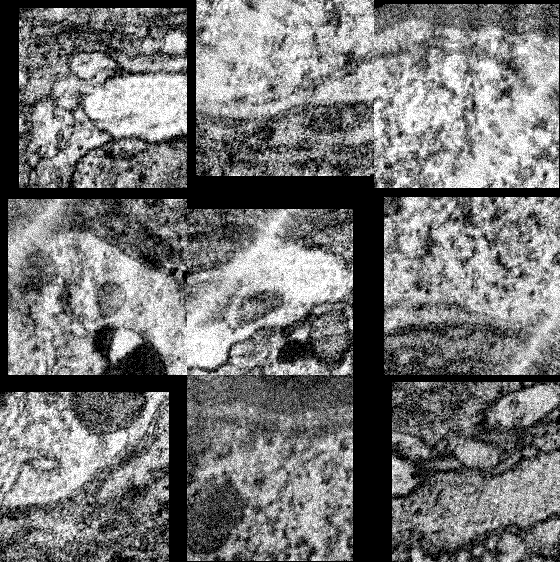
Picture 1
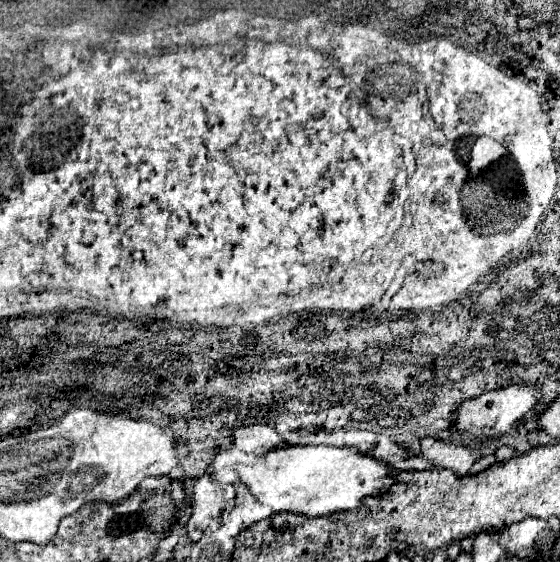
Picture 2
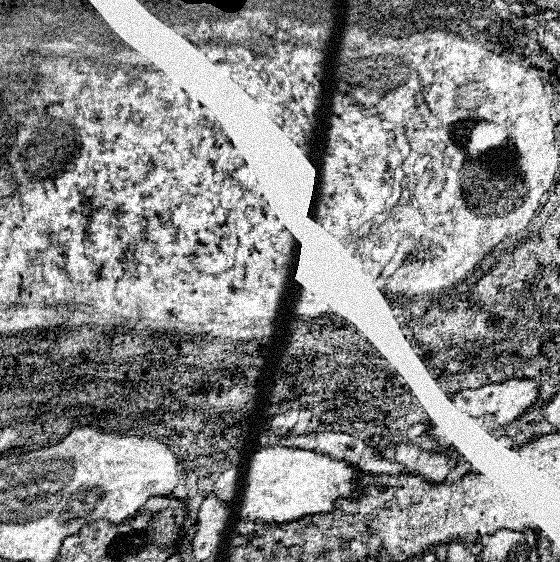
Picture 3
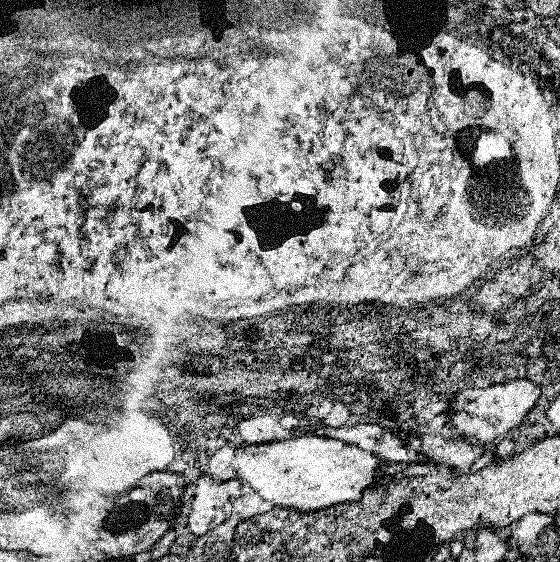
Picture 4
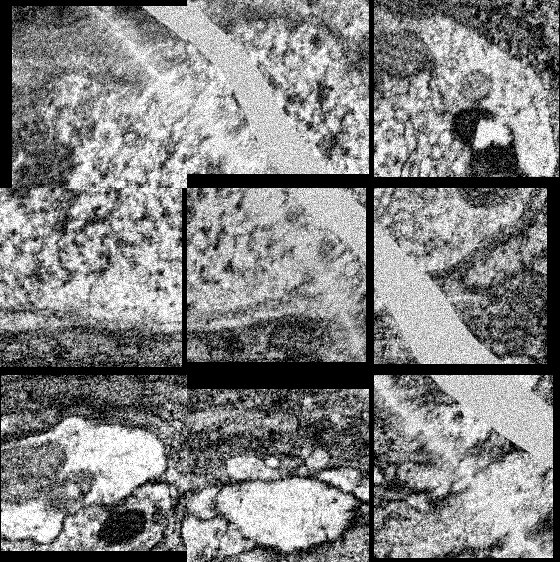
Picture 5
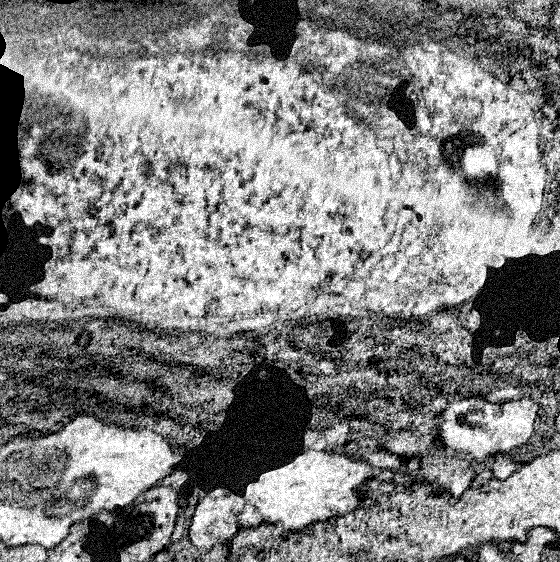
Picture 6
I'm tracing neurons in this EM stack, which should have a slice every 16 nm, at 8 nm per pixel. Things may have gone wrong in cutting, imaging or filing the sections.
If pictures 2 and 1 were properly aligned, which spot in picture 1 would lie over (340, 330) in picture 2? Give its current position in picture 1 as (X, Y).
(355, 124)

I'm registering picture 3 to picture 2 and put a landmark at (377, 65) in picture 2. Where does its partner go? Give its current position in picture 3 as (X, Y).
(358, 59)

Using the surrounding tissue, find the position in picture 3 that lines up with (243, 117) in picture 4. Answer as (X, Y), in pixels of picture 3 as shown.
(281, 104)

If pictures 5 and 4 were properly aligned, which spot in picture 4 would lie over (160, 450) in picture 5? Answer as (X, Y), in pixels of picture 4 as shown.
(167, 440)

